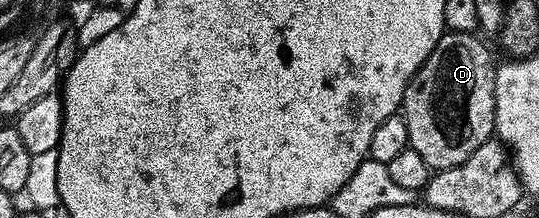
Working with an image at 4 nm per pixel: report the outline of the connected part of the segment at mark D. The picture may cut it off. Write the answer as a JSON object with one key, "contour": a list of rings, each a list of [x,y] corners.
{"contour":[[[447,31],[403,94],[401,114],[409,129],[409,145],[435,171],[462,165],[477,145],[495,135],[496,64],[477,36],[469,31]]]}

